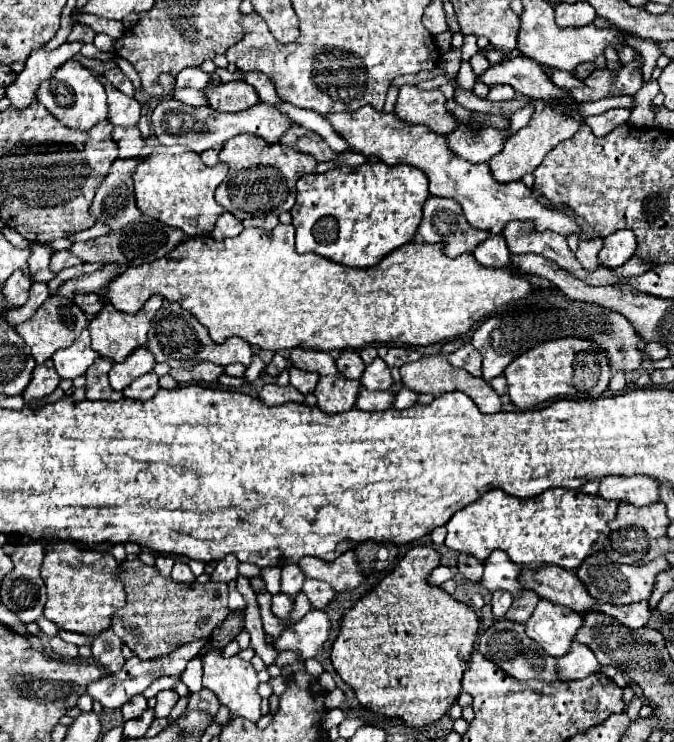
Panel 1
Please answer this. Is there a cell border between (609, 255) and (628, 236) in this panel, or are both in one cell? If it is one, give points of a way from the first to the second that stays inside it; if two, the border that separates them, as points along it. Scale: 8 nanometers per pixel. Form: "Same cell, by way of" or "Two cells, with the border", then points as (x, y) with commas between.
Same cell, by way of (623, 250)

